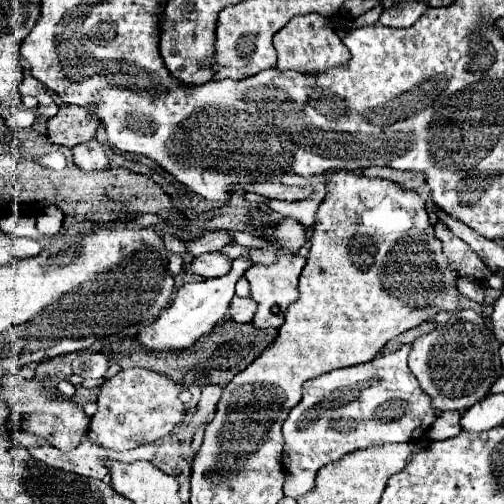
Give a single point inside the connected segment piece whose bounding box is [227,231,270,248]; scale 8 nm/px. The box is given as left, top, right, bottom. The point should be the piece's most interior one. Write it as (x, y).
(244, 239)

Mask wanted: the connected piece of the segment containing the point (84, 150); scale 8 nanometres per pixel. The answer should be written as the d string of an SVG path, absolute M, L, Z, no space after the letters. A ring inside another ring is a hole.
M96 139L88 141L88 143L80 143L72 149L74 153L74 161L80 169L84 171L96 171L96 169L108 169L108 157L106 157L106 149L102 143L98 143Z

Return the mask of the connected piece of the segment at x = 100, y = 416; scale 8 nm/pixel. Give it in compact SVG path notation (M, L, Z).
M126 369L106 379L100 387L98 411L90 421L90 431L96 435L96 443L100 447L124 451L170 435L180 423L180 417L184 417L184 405L178 397L182 391L184 385L168 381L168 377L148 369Z

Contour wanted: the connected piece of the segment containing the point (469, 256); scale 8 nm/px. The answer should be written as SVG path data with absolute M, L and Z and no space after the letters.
M440 221L436 223L434 233L444 245L444 255L448 257L450 271L454 271L458 277L464 277L478 285L488 283L488 279L494 275L494 271L490 267L486 267L484 261L464 241L460 241L454 233L448 233L448 229L444 229L444 225L440 225Z

